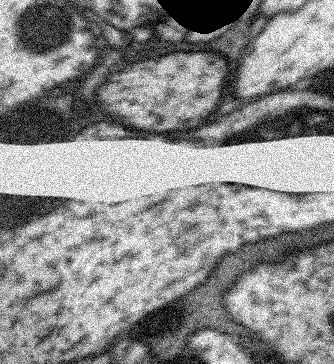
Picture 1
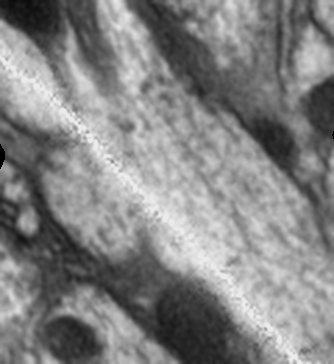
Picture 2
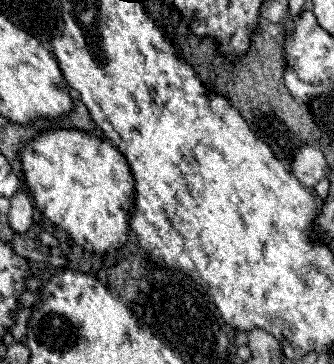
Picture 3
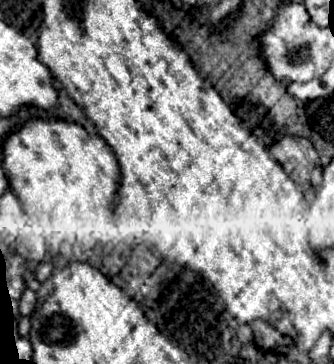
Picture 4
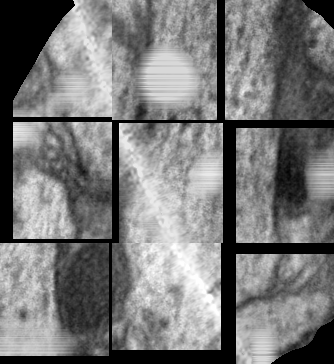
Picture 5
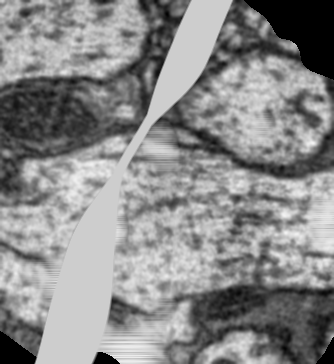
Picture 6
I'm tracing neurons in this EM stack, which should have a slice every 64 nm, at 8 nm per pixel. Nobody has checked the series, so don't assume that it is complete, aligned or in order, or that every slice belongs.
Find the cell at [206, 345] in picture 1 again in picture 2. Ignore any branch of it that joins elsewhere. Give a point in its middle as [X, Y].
[314, 62]

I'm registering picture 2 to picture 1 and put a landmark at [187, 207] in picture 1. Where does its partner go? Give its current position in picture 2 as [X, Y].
[164, 156]

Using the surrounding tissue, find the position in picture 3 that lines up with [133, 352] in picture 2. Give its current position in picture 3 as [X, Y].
[127, 346]

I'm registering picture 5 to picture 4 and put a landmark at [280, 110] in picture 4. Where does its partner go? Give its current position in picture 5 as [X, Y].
[313, 208]

